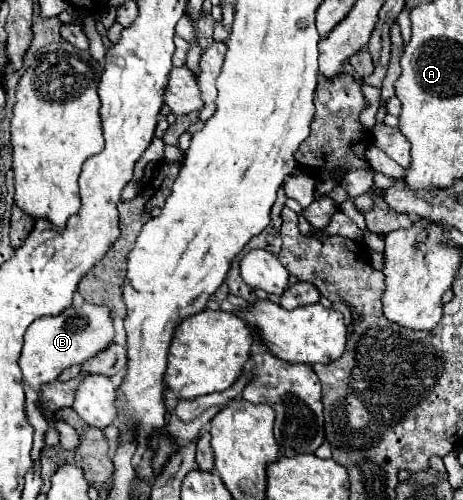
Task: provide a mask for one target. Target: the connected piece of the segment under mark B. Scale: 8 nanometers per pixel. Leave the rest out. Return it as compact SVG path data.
M84 303L82 307L76 309L68 307L56 317L40 317L30 325L24 337L22 355L18 359L18 365L24 375L22 379L40 395L42 387L56 381L66 367L80 365L82 361L90 359L94 353L102 351L112 341L114 341L114 327L110 311L106 307Z

